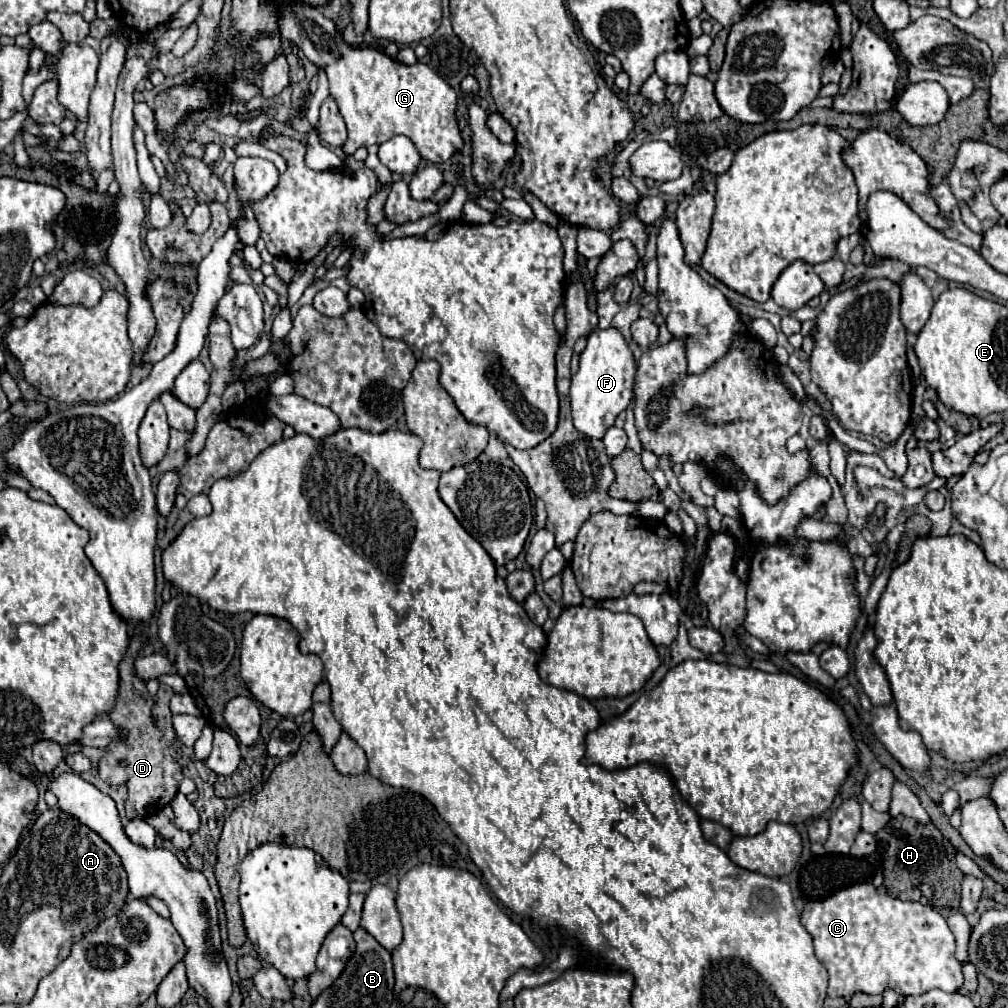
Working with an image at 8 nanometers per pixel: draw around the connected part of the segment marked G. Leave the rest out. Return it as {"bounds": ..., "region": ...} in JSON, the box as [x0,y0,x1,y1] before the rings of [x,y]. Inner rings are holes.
{"bounds":[279,3,463,163],"region":[[[289,3],[281,9],[279,29],[283,39],[295,43],[303,55],[317,67],[325,69],[329,77],[329,91],[335,97],[339,111],[345,119],[349,137],[343,145],[347,155],[359,147],[379,145],[395,135],[405,135],[413,141],[419,155],[431,163],[449,161],[463,147],[463,137],[457,125],[455,109],[457,95],[453,87],[439,77],[425,63],[403,65],[383,51],[371,47],[353,47],[343,41],[341,33],[321,11]]]}

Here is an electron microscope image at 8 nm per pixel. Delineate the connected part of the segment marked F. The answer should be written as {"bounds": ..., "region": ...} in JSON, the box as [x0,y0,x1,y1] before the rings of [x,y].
{"bounds":[569,327,635,439],"region":[[[609,327],[603,331],[593,331],[585,351],[581,353],[579,371],[573,375],[569,391],[573,425],[579,433],[591,439],[603,439],[607,429],[615,423],[617,415],[625,411],[633,399],[635,371],[635,357],[619,329]]]}

